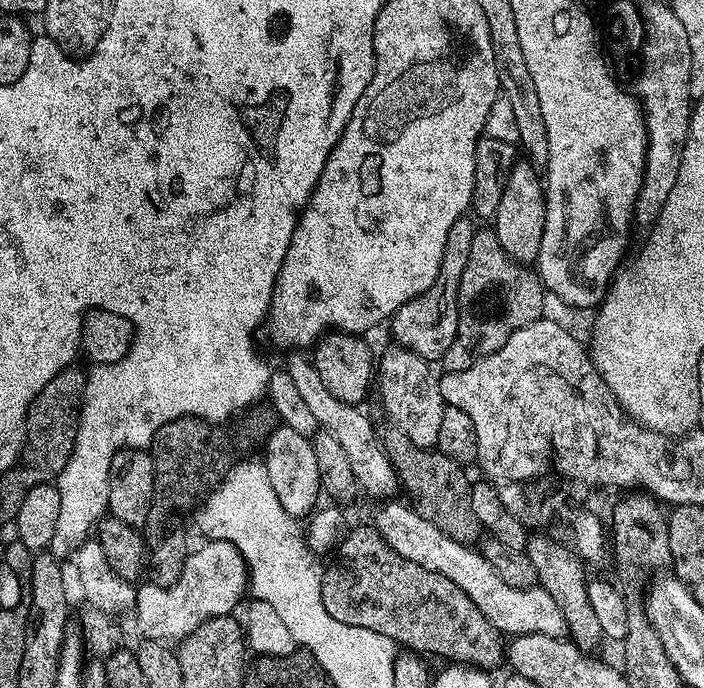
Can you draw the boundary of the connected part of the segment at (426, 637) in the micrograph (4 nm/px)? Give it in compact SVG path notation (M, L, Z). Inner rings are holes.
M353 527L335 553L334 558L336 558L336 561L334 561L332 565L327 565L327 567L324 568L324 581L322 582L322 606L326 606L326 614L330 614L330 618L338 618L338 622L342 622L346 626L362 626L366 630L374 630L378 634L386 634L386 638L396 641L401 649L407 650L412 654L425 654L424 652L429 652L432 656L441 656L444 662L463 664L481 670L493 670L492 668L496 668L499 664L503 665L505 663L505 637L484 617L482 610L478 610L478 606L474 606L472 599L466 596L462 590L458 590L458 586L454 586L454 582L450 582L448 578L442 578L440 574L434 574L430 570L418 566L416 562L410 562L406 558L399 556L397 552L381 538L375 527Z

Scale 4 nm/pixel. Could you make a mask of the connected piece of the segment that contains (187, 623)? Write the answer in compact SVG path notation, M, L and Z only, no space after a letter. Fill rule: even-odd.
M211 540L205 545L205 548L200 548L197 552L196 549L189 551L178 582L170 587L163 588L151 582L141 583L137 587L134 617L136 616L136 632L140 638L179 642L198 630L207 620L237 611L236 603L245 599L246 589L250 584L248 566L233 544L224 540Z

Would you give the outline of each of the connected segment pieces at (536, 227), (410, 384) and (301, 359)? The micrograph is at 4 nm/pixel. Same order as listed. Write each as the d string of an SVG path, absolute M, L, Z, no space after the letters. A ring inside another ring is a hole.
M517 162L514 165L506 182L506 190L502 190L502 202L498 202L494 217L494 231L502 250L506 250L509 258L521 266L535 265L546 226L544 184L541 173L539 176L536 172L539 172L537 165L531 162Z
M399 346L391 347L378 356L378 392L380 388L384 412L414 446L436 448L446 407L437 373L432 373L433 365L418 354Z
M292 354L289 356L292 357L286 364L286 370L290 374L298 394L306 401L306 406L310 406L317 425L323 431L334 434L334 438L338 438L342 450L346 450L346 458L350 458L350 470L354 470L357 485L363 491L365 488L372 496L395 497L392 495L401 491L400 480L396 477L396 471L390 458L384 453L384 445L378 439L378 432L376 436L376 428L372 425L371 418L366 413L360 412L364 410L357 405L347 404L334 398L334 394L330 394L330 390L326 390L322 378L316 373L315 363L309 357L308 360L304 357L307 355Z

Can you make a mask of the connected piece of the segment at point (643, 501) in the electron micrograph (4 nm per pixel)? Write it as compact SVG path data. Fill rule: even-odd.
M636 490L633 496L624 496L616 504L612 512L612 528L610 524L610 544L616 548L616 556L628 568L637 568L640 572L656 574L661 570L673 567L674 561L670 550L670 534L668 533L668 516L655 496Z

